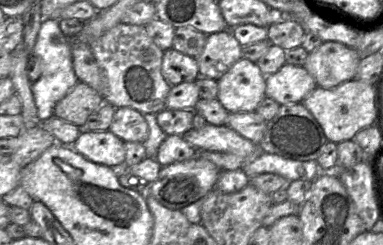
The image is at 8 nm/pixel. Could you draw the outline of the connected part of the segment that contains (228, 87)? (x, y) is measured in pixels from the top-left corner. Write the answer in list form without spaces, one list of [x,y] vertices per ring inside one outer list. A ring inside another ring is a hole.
[[[239,59],[218,79],[217,99],[229,113],[255,111],[265,96],[266,76],[249,59]]]

